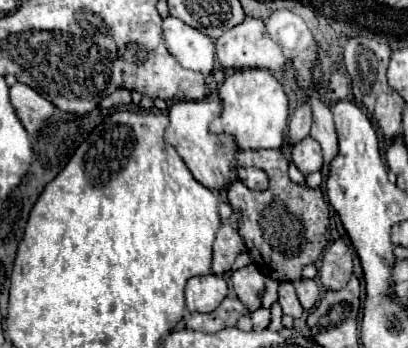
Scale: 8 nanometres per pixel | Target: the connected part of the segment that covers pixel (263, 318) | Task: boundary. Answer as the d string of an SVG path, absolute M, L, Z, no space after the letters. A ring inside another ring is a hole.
M257 308L253 314L251 314L251 320L253 320L253 330L261 332L269 326L271 322L271 312L267 308Z

